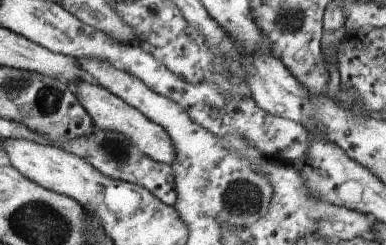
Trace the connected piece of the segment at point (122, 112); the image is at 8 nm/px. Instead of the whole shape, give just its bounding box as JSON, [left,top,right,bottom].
[76,82,177,166]

